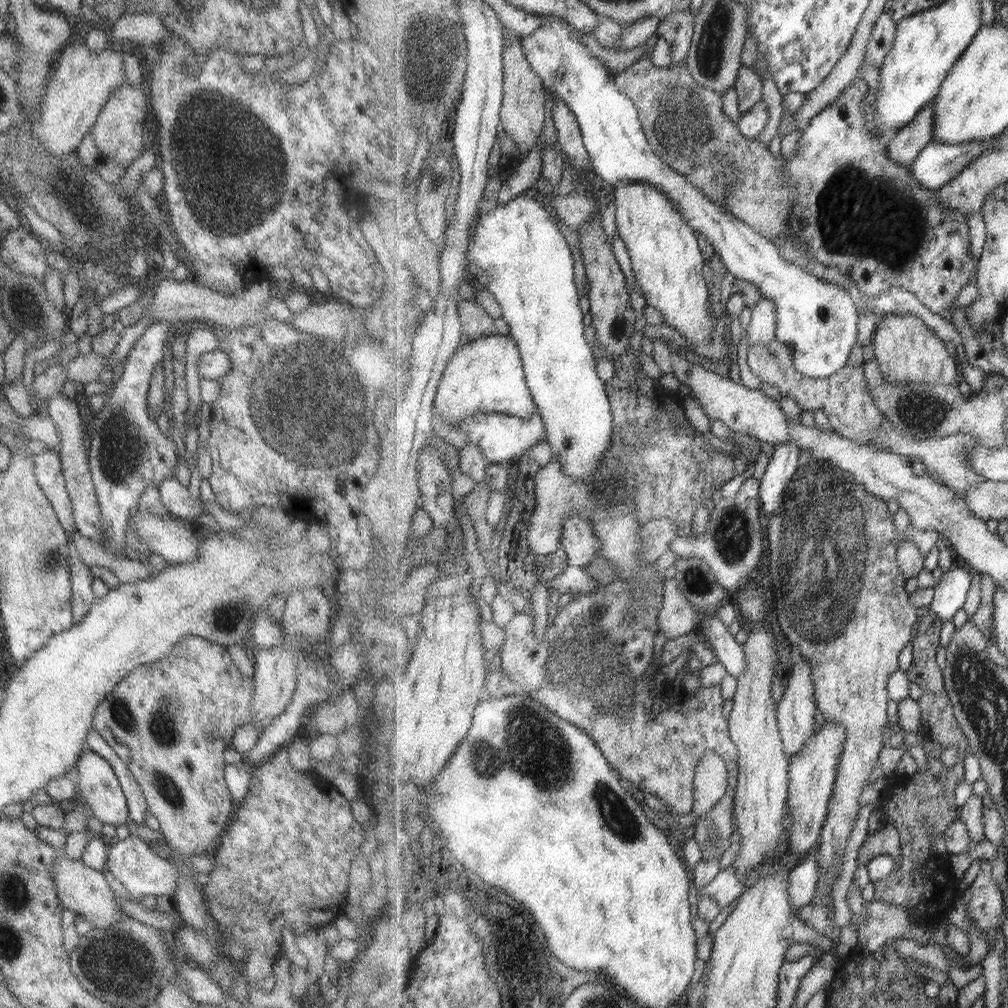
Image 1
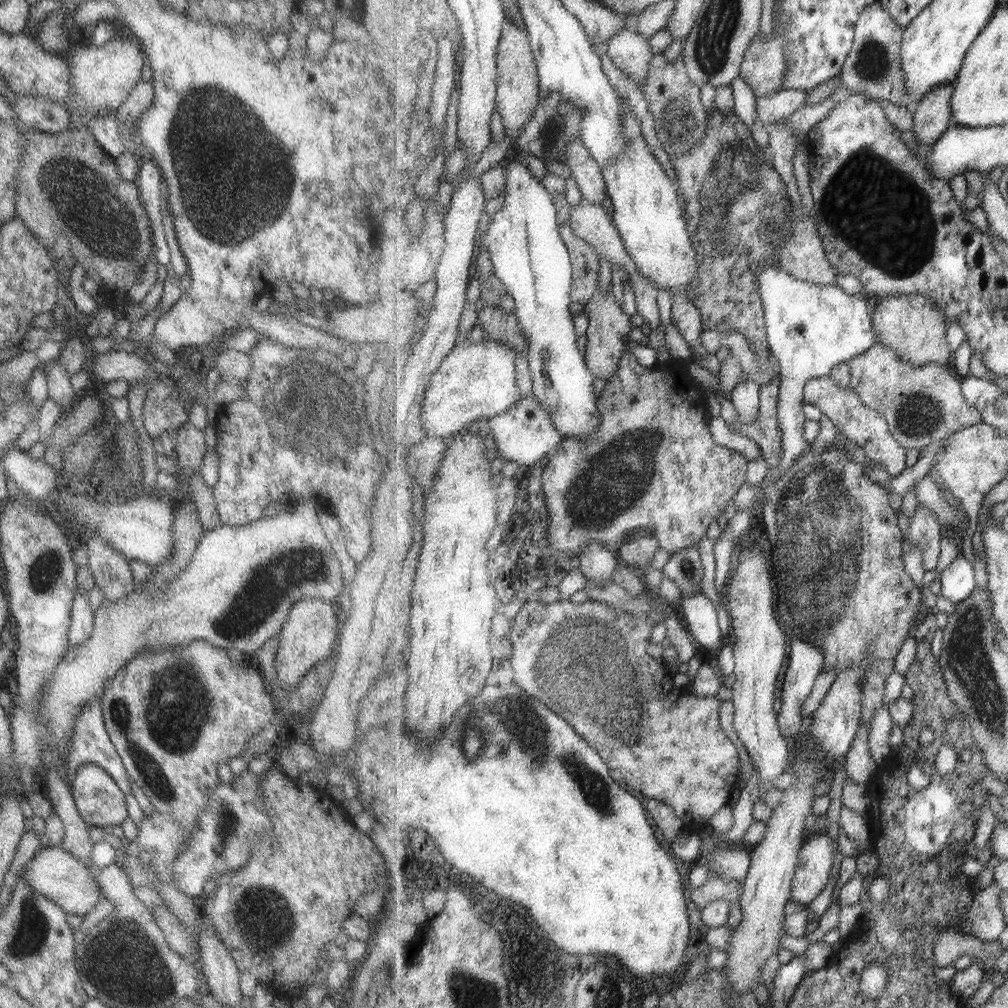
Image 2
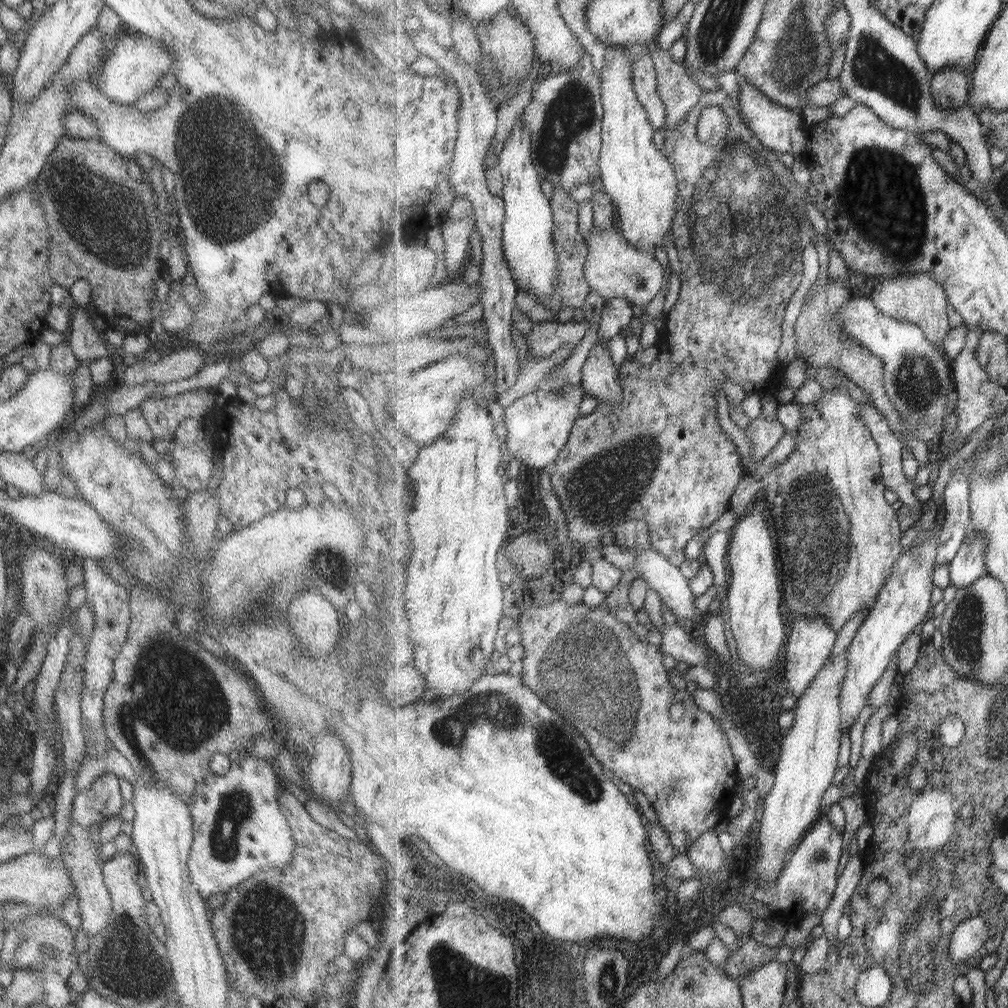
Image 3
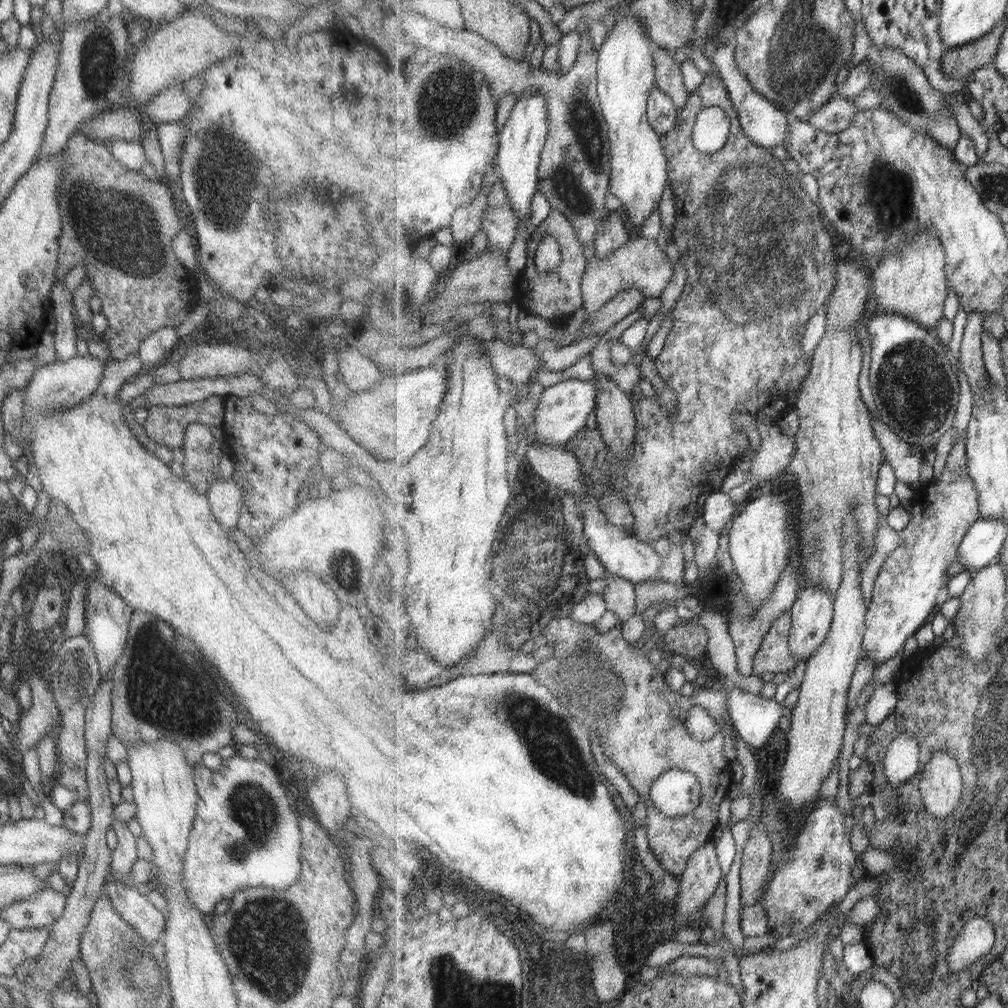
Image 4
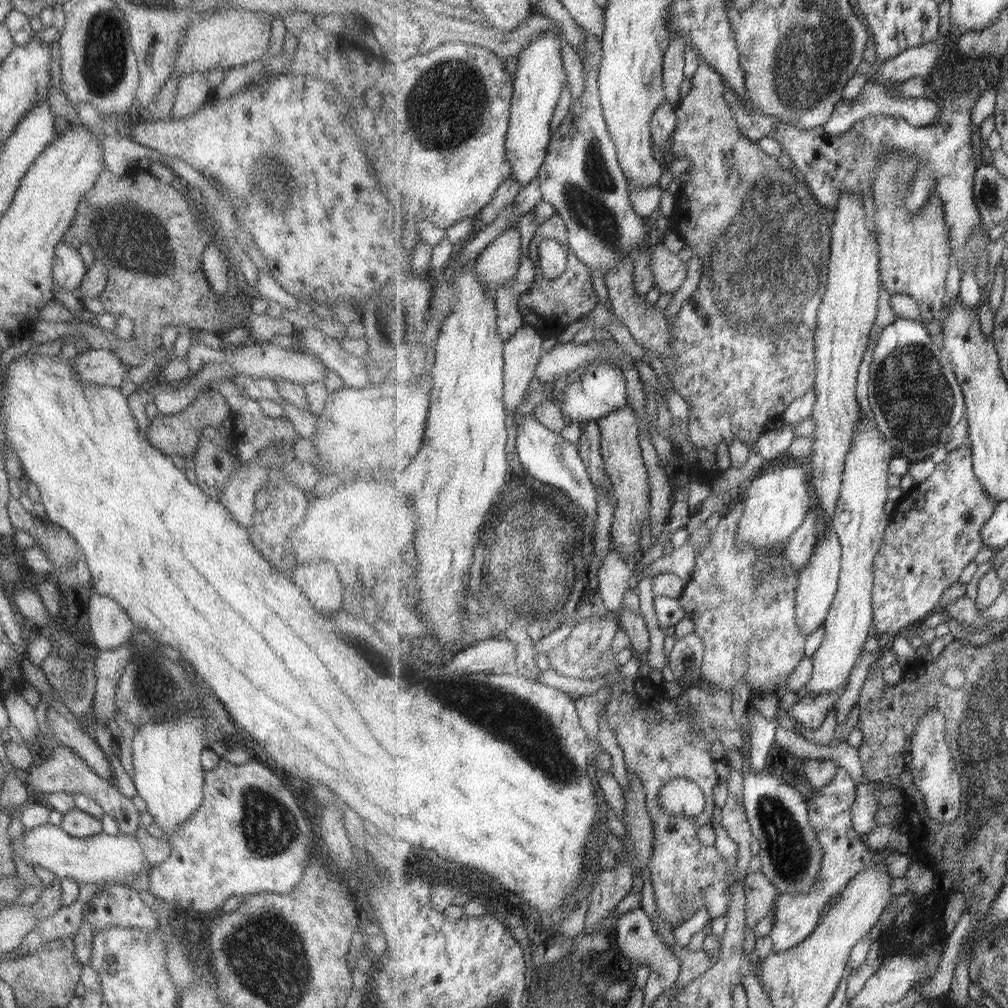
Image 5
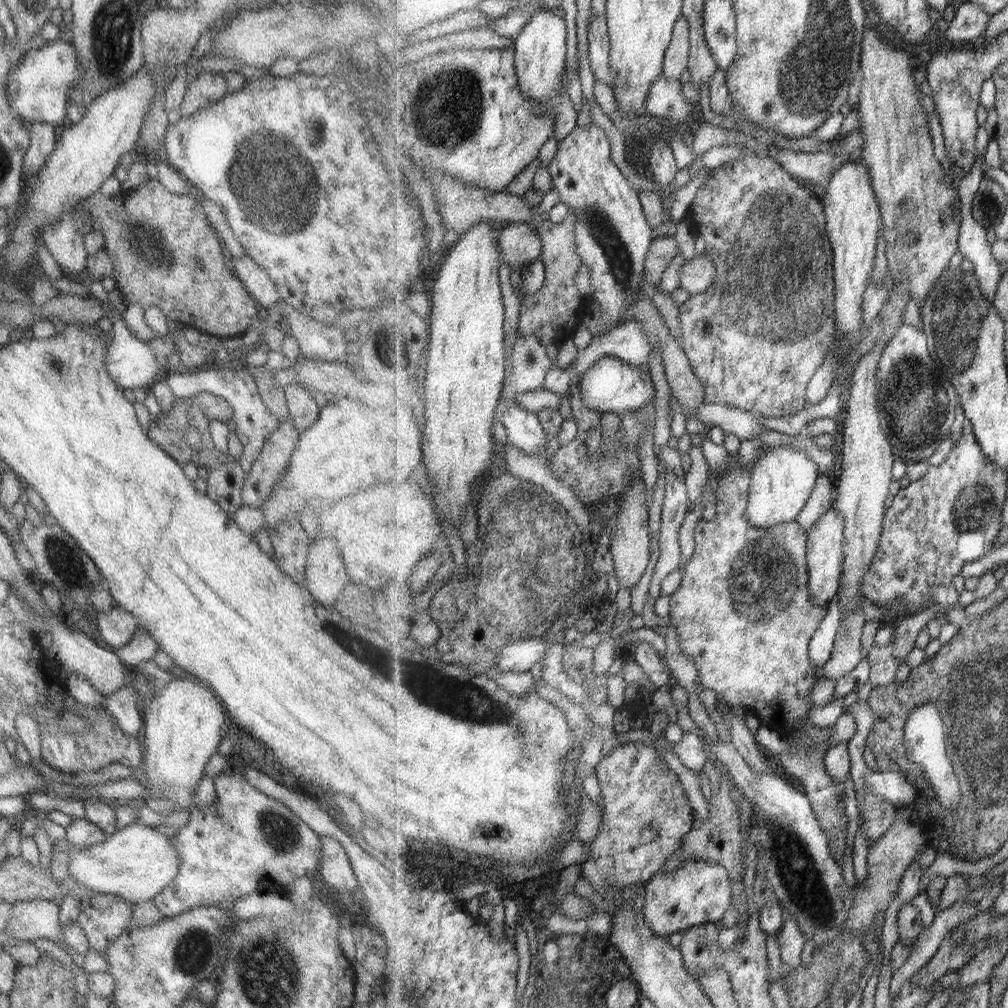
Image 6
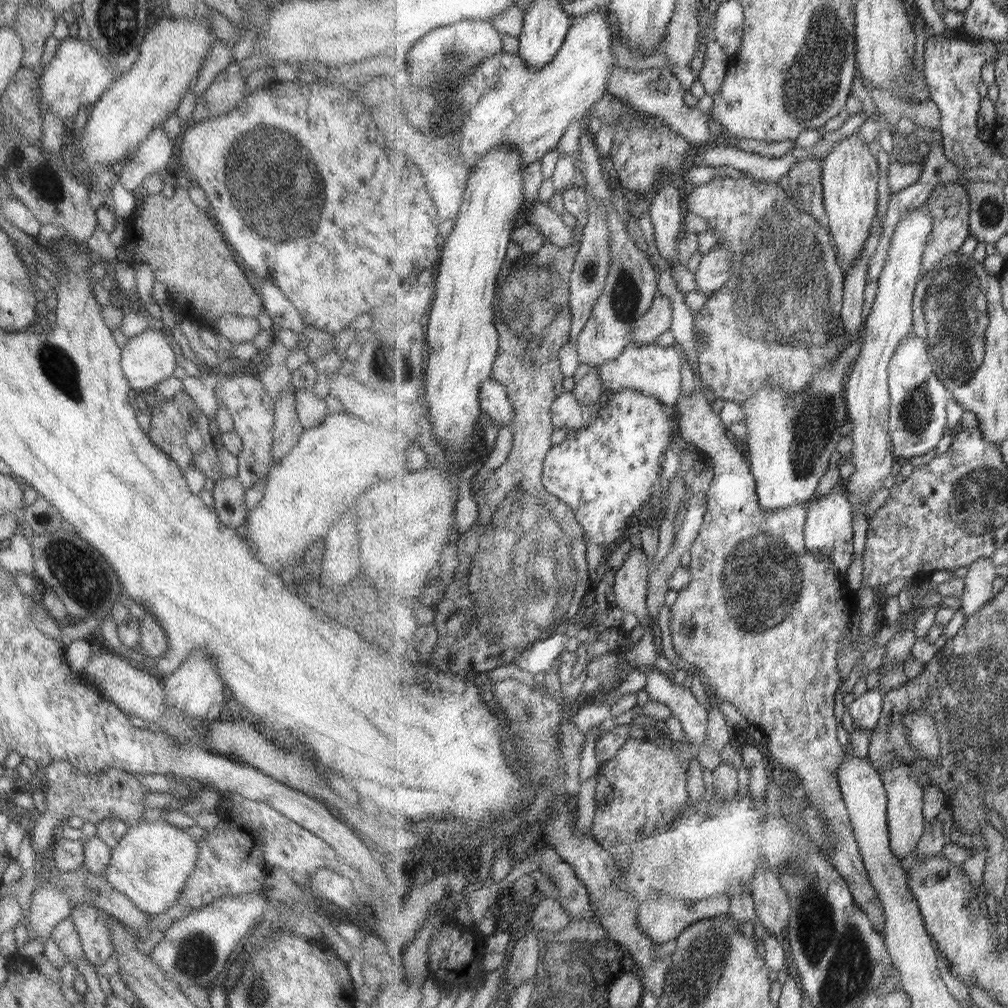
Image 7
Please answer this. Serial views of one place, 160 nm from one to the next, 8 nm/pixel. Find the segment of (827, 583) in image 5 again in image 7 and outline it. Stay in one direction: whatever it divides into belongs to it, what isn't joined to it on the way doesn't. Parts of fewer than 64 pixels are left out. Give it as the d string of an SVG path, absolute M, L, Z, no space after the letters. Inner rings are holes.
M843 486L835 487L821 500L808 503L808 518L804 528L807 548L814 553L829 555L837 565L840 573L845 576L851 566L853 556L853 505L849 502Z

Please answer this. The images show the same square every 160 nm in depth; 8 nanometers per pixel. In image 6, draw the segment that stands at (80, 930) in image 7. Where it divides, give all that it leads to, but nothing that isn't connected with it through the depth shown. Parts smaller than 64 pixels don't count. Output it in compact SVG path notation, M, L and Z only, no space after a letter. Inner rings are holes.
M99 893L93 894L93 897L87 901L80 902L76 922L85 939L87 939L88 948L103 956L108 943L113 942L119 937L119 934L125 931L132 916L131 909L132 906L127 901L112 895L107 896Z

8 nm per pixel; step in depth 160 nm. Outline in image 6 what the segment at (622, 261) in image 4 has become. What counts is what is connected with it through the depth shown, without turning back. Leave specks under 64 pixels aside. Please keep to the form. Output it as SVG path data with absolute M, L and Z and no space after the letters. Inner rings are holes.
M706 253L697 255L681 268L681 288L690 295L705 292L716 281L717 269L715 261Z

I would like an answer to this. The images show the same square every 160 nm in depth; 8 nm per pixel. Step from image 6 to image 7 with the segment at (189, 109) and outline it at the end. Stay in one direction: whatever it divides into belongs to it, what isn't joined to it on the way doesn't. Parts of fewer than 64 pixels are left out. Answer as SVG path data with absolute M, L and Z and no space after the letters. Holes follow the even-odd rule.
M236 62L228 64L196 99L191 123L231 112L244 98L247 79Z

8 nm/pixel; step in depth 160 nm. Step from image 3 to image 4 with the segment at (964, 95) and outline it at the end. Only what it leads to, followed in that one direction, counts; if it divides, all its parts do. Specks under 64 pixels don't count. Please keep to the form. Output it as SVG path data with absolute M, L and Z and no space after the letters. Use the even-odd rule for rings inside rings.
M1004 20L984 38L947 49L942 60L944 71L950 77L957 77L966 82L974 70L981 67L993 67L1005 29L1007 26Z

